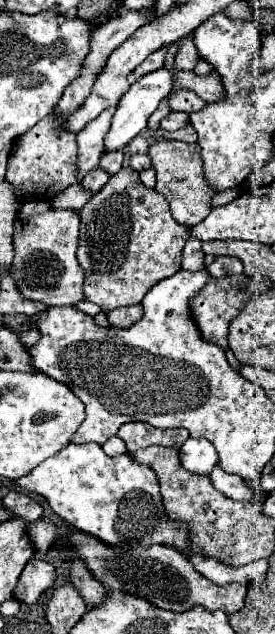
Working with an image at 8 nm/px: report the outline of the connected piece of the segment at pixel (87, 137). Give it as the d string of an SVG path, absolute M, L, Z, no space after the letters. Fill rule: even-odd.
M115 107L105 109L101 115L97 115L91 121L91 125L85 125L85 129L81 129L81 133L77 133L79 181L83 179L85 173L89 173L91 169L95 169L99 165L99 159L105 153L105 145L103 145L105 133L109 131L113 113L115 113Z

